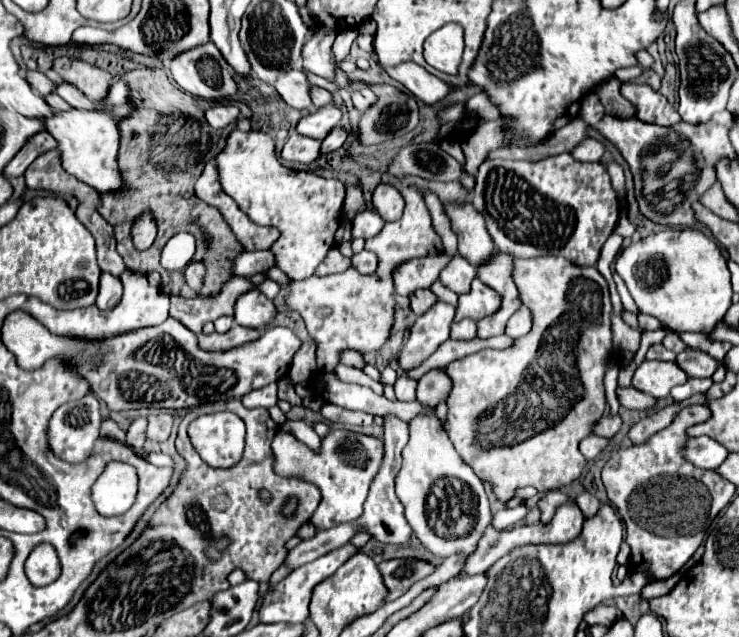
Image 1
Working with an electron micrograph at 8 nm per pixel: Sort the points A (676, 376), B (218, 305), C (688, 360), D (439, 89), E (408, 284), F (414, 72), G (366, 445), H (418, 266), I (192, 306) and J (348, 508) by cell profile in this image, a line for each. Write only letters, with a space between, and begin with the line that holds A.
A
B I
C
D F
E H
G J

